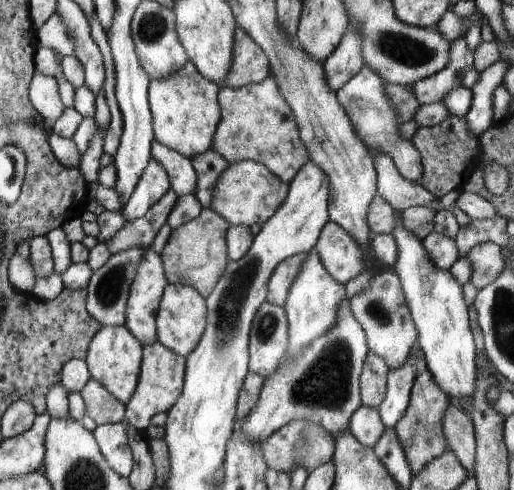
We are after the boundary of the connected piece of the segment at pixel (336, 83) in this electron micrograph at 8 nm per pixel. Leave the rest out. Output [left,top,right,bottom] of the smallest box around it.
[324,27,365,93]

